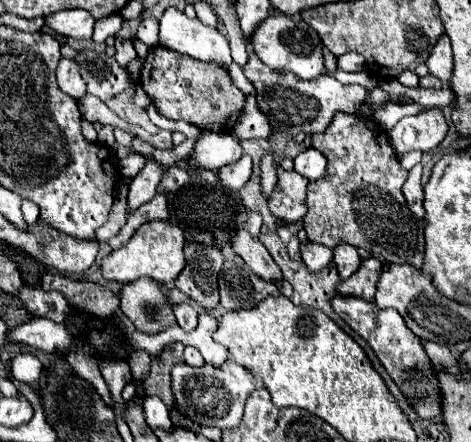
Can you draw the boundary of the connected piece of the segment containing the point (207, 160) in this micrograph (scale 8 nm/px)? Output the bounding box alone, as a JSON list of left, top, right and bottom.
[191,132,243,168]

